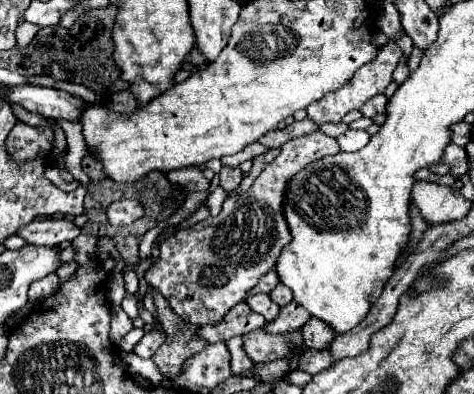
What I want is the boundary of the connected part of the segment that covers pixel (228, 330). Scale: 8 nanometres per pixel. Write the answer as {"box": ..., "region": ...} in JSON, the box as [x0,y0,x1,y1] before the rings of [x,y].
{"box":[199,303,265,343],"region":[[[241,303],[229,309],[229,313],[219,323],[203,325],[199,329],[199,335],[209,343],[219,343],[219,341],[229,341],[235,335],[249,333],[249,329],[257,329],[261,325],[265,325],[265,319],[259,313],[251,311],[247,303]]]}

